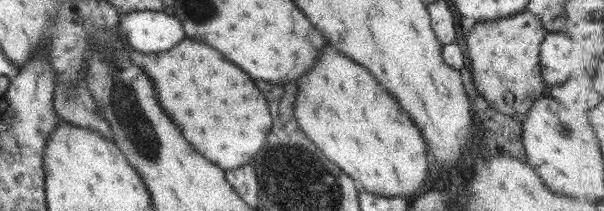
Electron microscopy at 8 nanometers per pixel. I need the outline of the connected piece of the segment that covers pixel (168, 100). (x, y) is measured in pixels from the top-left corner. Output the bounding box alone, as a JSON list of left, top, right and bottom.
[130,39,270,170]

